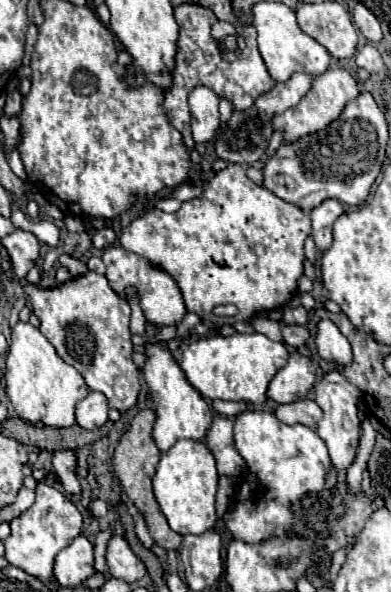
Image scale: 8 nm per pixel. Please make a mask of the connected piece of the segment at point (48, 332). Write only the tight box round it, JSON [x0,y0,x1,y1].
[23,271,141,413]

